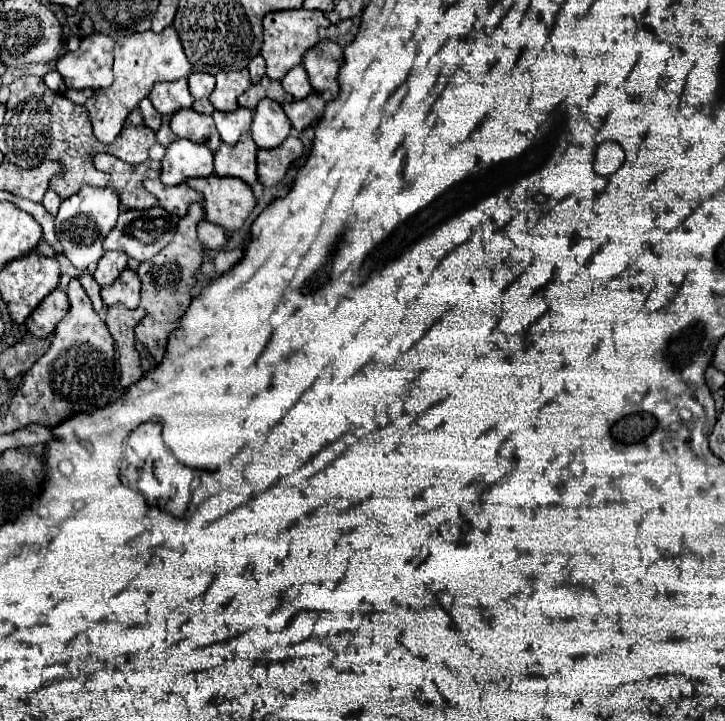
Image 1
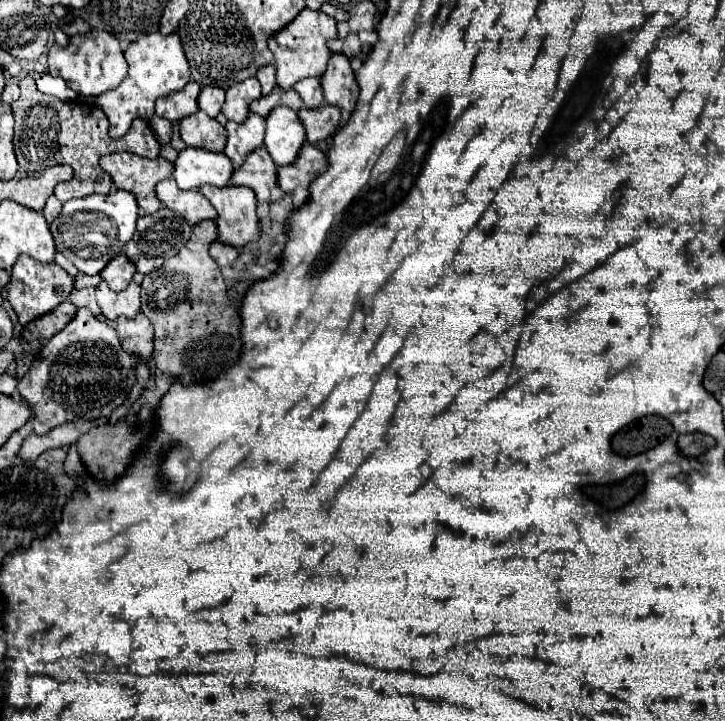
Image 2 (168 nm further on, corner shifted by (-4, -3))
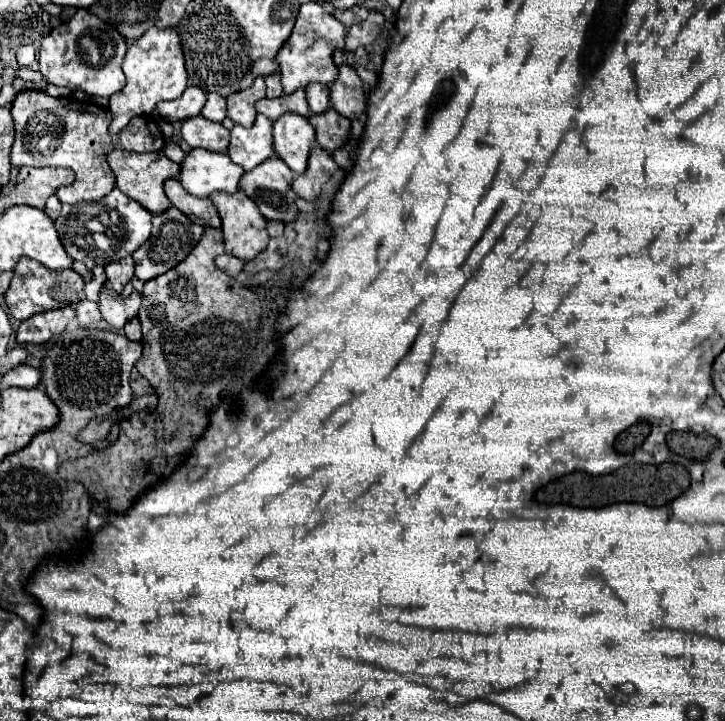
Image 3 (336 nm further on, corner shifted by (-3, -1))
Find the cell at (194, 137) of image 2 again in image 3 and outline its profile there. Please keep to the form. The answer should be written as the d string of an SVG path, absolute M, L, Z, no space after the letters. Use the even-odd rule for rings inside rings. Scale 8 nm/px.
M203 115L183 121L181 135L189 147L201 147L209 151L227 151L229 131L221 123L203 119Z

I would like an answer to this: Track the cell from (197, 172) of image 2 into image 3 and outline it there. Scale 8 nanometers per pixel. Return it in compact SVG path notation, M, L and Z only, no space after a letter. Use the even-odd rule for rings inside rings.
M191 149L181 163L179 183L195 197L207 197L211 191L235 193L243 173L243 167L231 163L227 153Z

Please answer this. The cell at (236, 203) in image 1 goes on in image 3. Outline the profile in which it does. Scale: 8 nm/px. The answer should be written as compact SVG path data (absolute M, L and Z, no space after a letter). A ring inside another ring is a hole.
M241 189L235 191L235 193L215 191L215 193L209 195L209 199L215 203L215 207L219 211L219 217L223 221L221 229L223 229L223 235L225 235L225 253L231 253L233 257L249 261L259 251L263 251L267 247L267 243L269 243L269 235L267 235L267 229L265 229L267 221L263 219L263 215L255 207L255 203Z

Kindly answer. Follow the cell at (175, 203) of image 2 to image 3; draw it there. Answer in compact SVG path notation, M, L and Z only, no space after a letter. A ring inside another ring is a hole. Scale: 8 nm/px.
M173 177L165 181L165 195L179 211L183 211L191 221L203 223L203 227L221 227L221 219L217 215L215 205L209 199L199 199L187 191L183 191L181 183Z

